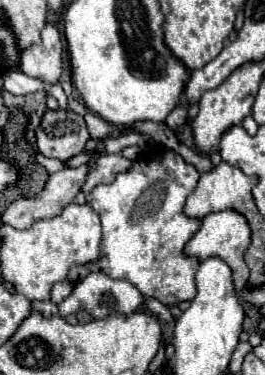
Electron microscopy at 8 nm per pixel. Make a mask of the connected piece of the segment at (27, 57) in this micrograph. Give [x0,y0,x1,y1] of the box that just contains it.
[17,25,63,83]

